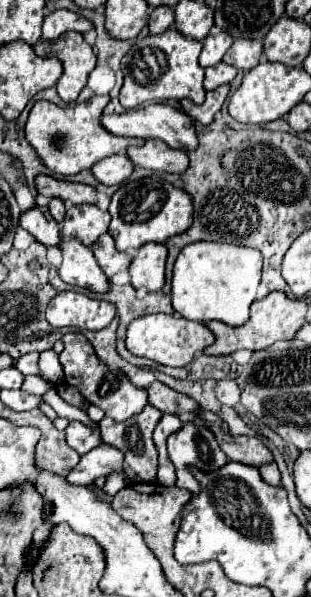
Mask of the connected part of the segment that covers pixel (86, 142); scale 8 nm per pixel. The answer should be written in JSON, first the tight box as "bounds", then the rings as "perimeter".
{"bounds":[26,96,144,174],"perimeter":[[[92,96],[82,104],[60,108],[48,100],[38,100],[26,122],[26,140],[32,144],[36,154],[44,164],[58,174],[78,174],[86,168],[92,168],[98,160],[114,154],[126,152],[130,146],[142,146],[144,140],[138,138],[120,138],[110,134],[102,126],[102,110],[110,102],[110,96]]]}

